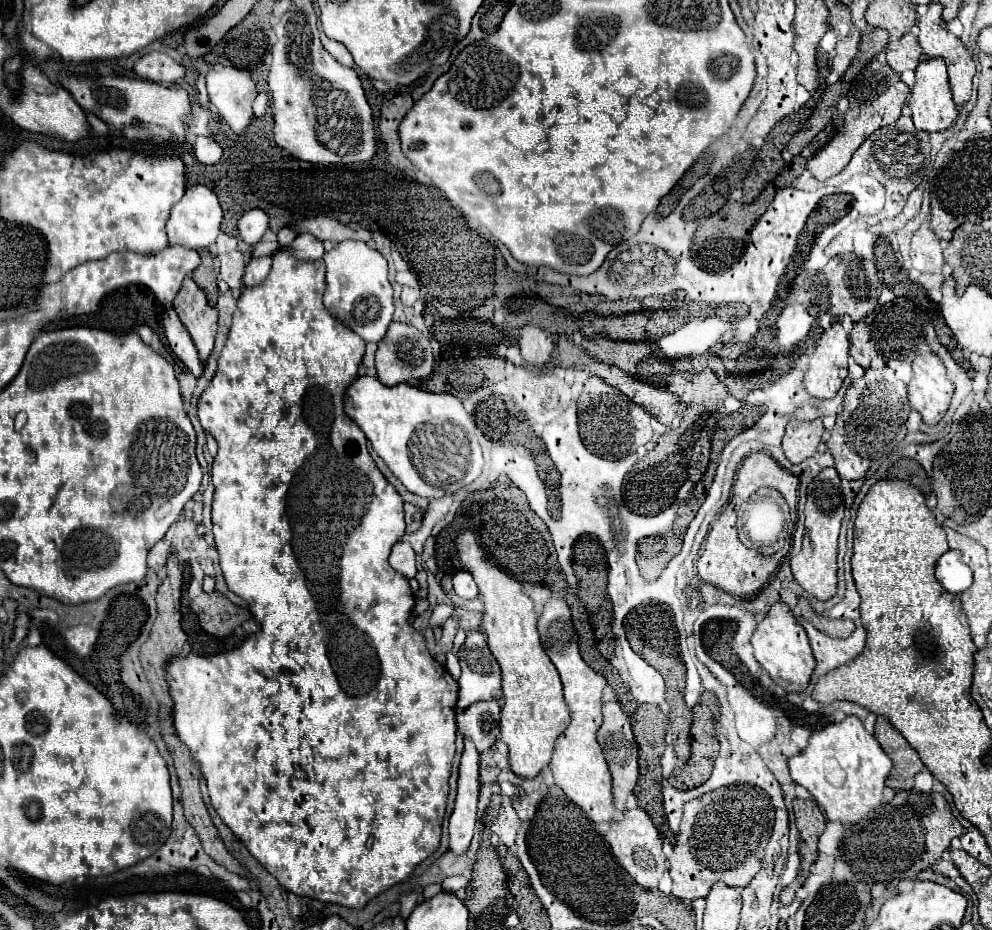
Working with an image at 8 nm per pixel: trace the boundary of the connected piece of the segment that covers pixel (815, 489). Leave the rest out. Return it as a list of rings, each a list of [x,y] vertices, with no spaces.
[[[826,467],[822,473],[814,477],[808,485],[806,499],[806,529],[802,551],[790,559],[790,569],[794,579],[806,589],[812,597],[820,601],[828,601],[836,593],[836,555],[838,555],[838,533],[844,517],[844,495],[840,489],[840,477],[834,467]]]

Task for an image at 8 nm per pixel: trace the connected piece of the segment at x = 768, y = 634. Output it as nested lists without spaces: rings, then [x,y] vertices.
[[[776,603],[772,605],[772,609],[764,615],[764,619],[756,625],[756,631],[750,639],[752,647],[754,647],[754,657],[756,661],[768,671],[768,675],[786,691],[804,691],[810,675],[816,667],[806,631],[802,629],[802,625],[794,619],[792,611],[788,609],[786,603]]]

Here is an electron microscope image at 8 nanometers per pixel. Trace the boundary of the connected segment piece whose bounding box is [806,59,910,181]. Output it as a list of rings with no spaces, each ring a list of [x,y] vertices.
[[[872,59],[870,63],[866,63],[866,67],[858,73],[858,77],[852,81],[850,91],[848,91],[848,101],[850,101],[850,109],[846,113],[844,119],[844,127],[834,135],[834,139],[820,151],[816,153],[808,163],[806,169],[818,179],[818,181],[826,181],[834,175],[838,175],[850,161],[850,157],[854,155],[854,151],[860,147],[860,143],[876,129],[884,127],[884,125],[892,125],[896,123],[896,119],[900,117],[902,105],[910,95],[910,87],[900,79],[900,75],[890,67],[880,63],[878,59]]]

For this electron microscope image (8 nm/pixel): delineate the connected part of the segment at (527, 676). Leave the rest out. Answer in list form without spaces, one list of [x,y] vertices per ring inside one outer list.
[[[466,529],[456,537],[456,549],[460,555],[460,563],[466,571],[472,573],[480,593],[478,599],[484,603],[484,617],[482,617],[482,631],[486,633],[488,647],[496,661],[502,667],[502,691],[504,691],[504,707],[502,707],[502,719],[500,719],[500,729],[502,729],[502,741],[508,745],[508,755],[510,755],[510,765],[512,771],[522,775],[522,777],[536,777],[544,765],[550,763],[552,747],[556,737],[568,727],[570,715],[568,707],[562,697],[562,681],[560,675],[554,667],[554,663],[546,657],[544,647],[540,643],[540,635],[536,629],[538,623],[538,613],[534,611],[534,601],[524,593],[522,583],[504,573],[500,567],[492,565],[488,561],[484,547],[480,545],[480,537],[476,531]]]

